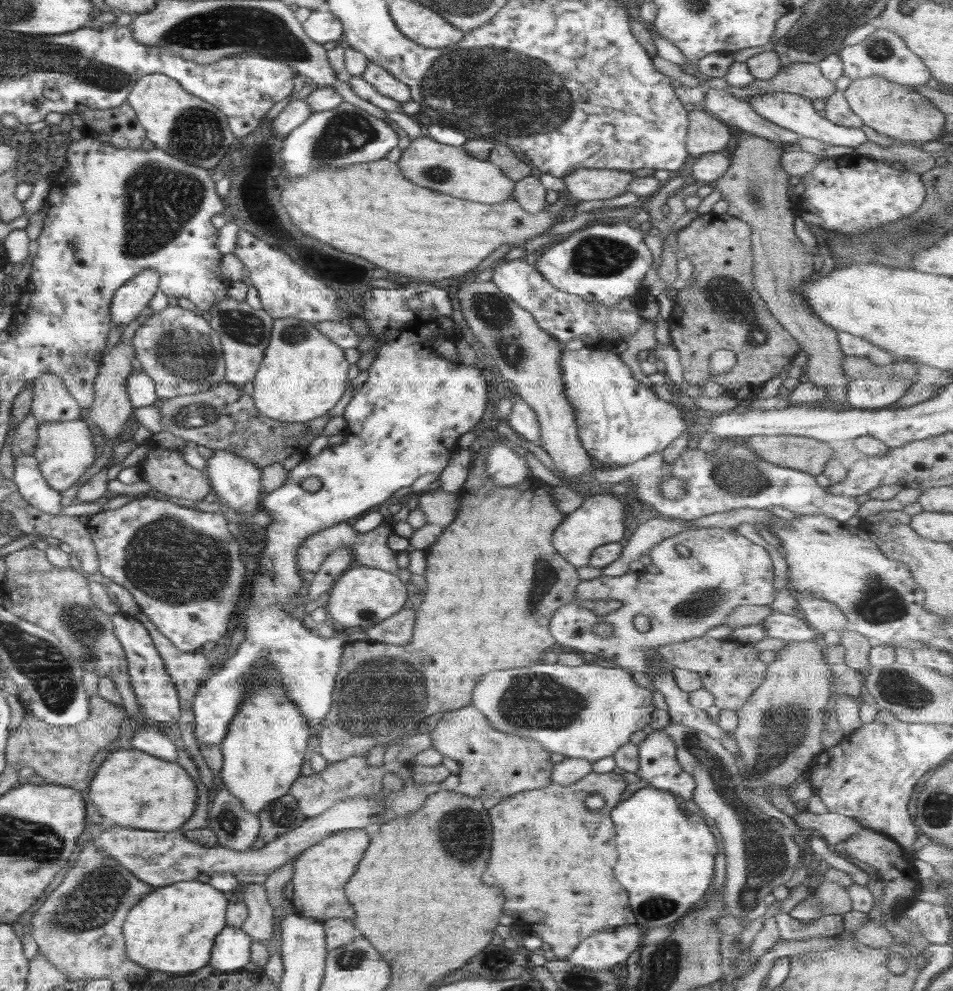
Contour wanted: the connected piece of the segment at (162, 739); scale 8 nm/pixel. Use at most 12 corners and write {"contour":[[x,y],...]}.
{"contour":[[158,726],[138,728],[132,748],[177,762],[177,748]]}

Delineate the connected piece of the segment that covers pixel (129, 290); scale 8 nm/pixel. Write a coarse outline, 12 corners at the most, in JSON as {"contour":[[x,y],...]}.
{"contour":[[148,268],[115,293],[111,318],[128,325],[149,306],[159,273]]}

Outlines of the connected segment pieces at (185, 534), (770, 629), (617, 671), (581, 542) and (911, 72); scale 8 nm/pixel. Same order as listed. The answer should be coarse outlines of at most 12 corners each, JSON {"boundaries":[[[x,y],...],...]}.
{"boundaries":[[[136,499],[90,516],[99,571],[199,652],[246,588],[232,521]],[[778,610],[760,625],[770,638],[810,642],[820,632]],[[627,669],[488,672],[471,706],[494,731],[594,763],[650,725]],[[598,492],[556,527],[552,546],[577,569],[624,542],[624,503]],[[880,26],[844,45],[843,75],[914,87],[932,78],[904,39]]]}

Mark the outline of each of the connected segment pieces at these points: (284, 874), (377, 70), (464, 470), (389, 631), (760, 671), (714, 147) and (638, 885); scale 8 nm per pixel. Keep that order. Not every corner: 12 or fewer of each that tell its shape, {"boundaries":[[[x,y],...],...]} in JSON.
{"boundaries":[[[298,855],[267,875],[263,883],[270,906],[284,906],[286,914],[295,914],[292,902],[283,893],[292,880]],[[369,61],[361,76],[380,94],[411,99],[409,86]],[[459,448],[440,473],[441,489],[459,493],[475,454]],[[403,608],[365,630],[372,641],[405,645],[417,611]],[[708,635],[660,646],[700,674],[722,710],[738,711],[768,663],[751,643]],[[701,108],[688,112],[690,160],[730,142],[722,120]],[[674,793],[612,809],[618,864],[644,930],[708,896],[716,838]]]}

